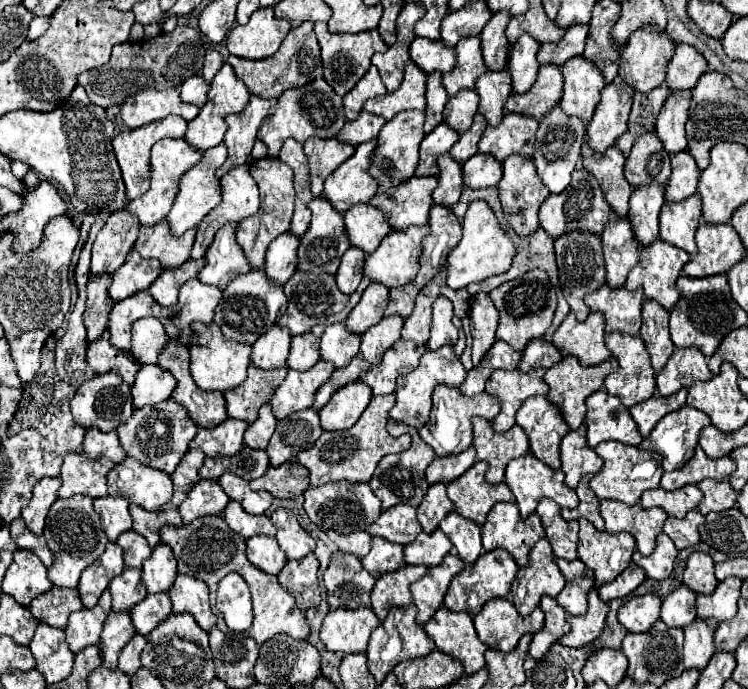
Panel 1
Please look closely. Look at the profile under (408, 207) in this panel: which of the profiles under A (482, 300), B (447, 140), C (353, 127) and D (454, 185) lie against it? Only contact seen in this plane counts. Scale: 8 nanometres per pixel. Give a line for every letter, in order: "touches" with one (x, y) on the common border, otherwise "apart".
A: apart
B: touches (425, 176)
C: apart
D: touches (434, 189)

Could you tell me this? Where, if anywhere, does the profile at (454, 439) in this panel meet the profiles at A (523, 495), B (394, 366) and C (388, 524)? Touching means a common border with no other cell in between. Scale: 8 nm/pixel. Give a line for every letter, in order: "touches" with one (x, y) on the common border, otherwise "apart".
A: apart
B: apart
C: apart

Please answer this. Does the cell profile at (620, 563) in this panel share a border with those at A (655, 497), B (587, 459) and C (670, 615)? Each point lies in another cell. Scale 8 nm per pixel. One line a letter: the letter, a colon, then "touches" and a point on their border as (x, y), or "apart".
A: apart
B: apart
C: apart

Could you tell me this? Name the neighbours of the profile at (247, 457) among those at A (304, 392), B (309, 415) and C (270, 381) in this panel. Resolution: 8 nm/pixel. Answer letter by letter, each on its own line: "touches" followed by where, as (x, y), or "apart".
A: apart
B: touches (268, 457)
C: apart

